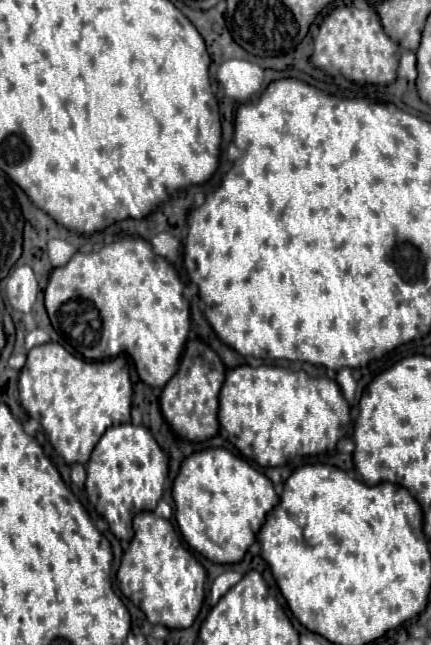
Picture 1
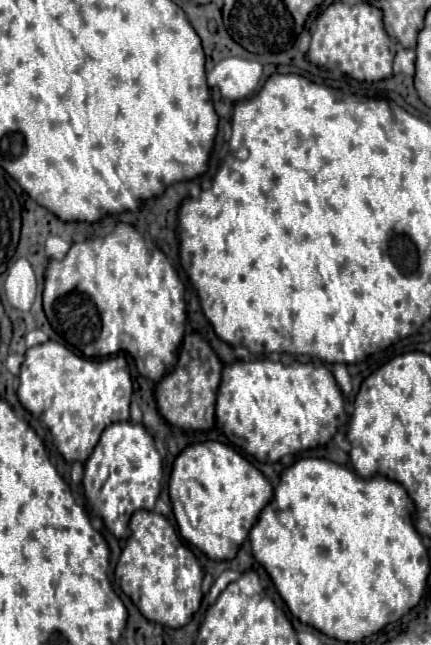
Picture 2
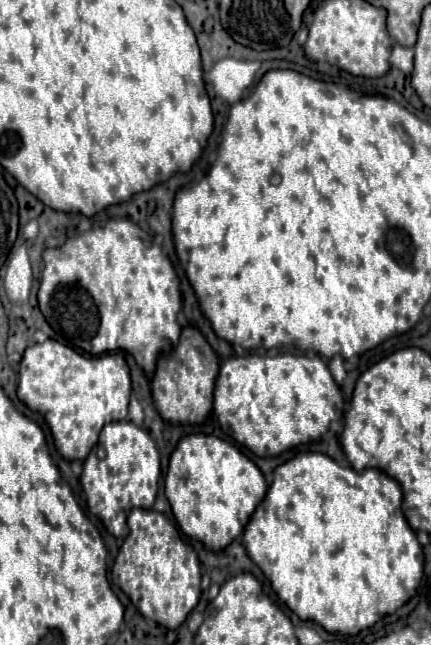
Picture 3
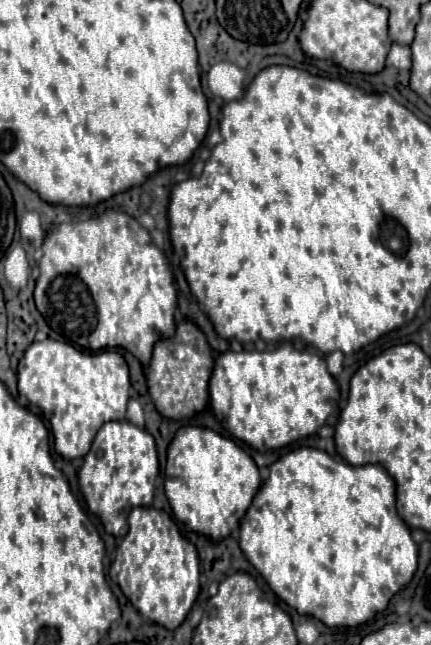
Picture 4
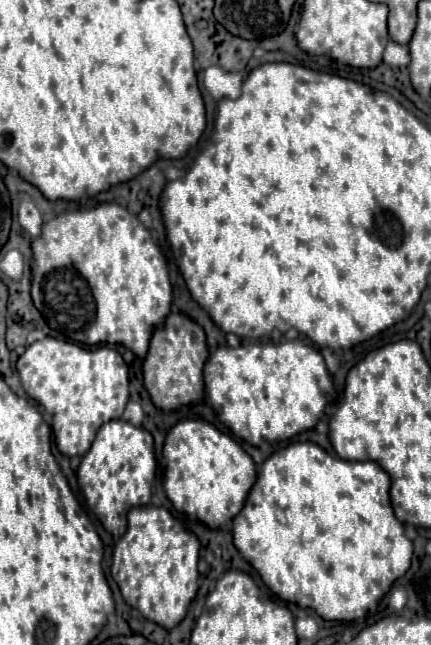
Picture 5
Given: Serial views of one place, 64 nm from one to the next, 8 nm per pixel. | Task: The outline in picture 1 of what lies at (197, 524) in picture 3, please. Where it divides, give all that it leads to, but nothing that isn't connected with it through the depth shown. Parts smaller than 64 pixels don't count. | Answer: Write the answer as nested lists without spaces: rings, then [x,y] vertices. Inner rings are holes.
[[[206,448],[184,458],[174,478],[172,498],[182,538],[216,564],[234,564],[244,558],[260,524],[264,524],[268,508],[278,500],[272,482],[226,448]]]

